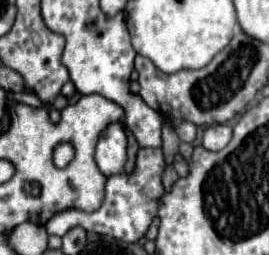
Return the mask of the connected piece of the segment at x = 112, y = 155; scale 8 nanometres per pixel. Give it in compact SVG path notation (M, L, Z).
M114 123L104 131L104 135L100 135L100 141L96 145L96 165L106 177L110 177L124 173L124 163L126 133L122 129L122 123Z

